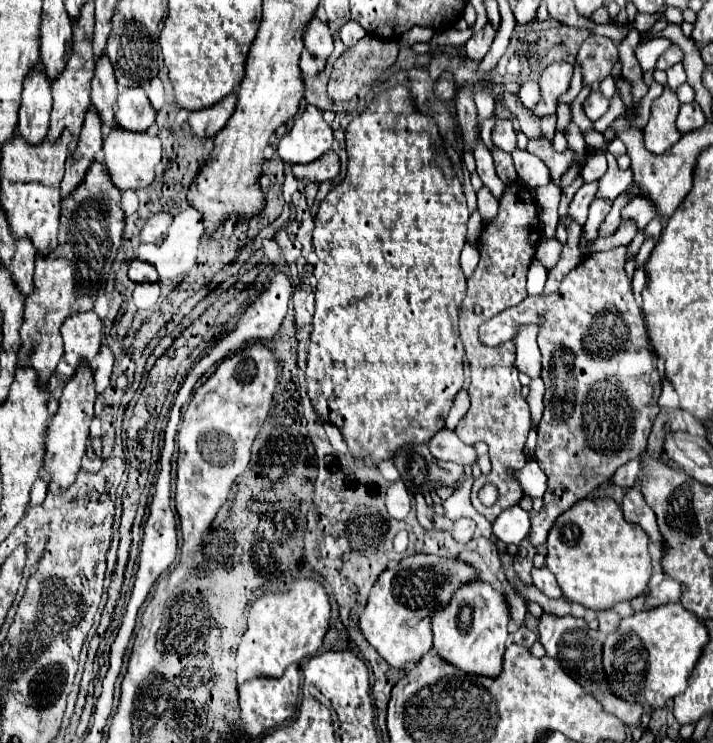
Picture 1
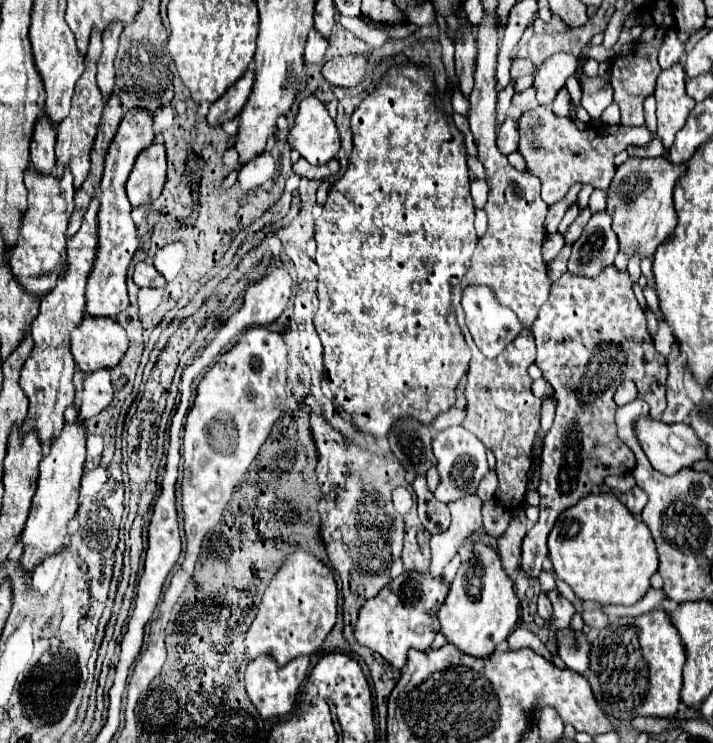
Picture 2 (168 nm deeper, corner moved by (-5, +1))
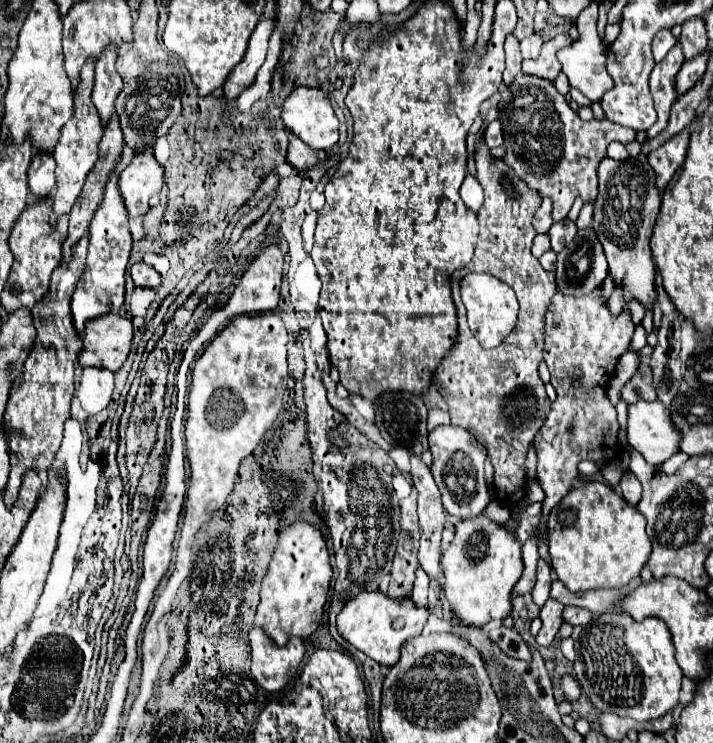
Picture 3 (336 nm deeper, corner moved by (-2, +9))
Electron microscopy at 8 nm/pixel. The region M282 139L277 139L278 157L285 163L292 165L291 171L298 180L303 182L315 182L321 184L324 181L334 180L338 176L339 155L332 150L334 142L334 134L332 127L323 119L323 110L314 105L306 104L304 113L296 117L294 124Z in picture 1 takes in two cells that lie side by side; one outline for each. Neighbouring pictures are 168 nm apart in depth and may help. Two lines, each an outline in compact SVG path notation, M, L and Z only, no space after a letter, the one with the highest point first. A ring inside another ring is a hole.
M306 104L304 113L296 117L294 124L282 139L277 139L278 157L285 163L312 164L332 150L332 127L323 119L323 110Z
M329 150L320 160L315 160L312 164L295 164L292 165L291 171L298 180L303 182L315 182L321 184L324 181L334 180L338 176L339 155L335 150Z

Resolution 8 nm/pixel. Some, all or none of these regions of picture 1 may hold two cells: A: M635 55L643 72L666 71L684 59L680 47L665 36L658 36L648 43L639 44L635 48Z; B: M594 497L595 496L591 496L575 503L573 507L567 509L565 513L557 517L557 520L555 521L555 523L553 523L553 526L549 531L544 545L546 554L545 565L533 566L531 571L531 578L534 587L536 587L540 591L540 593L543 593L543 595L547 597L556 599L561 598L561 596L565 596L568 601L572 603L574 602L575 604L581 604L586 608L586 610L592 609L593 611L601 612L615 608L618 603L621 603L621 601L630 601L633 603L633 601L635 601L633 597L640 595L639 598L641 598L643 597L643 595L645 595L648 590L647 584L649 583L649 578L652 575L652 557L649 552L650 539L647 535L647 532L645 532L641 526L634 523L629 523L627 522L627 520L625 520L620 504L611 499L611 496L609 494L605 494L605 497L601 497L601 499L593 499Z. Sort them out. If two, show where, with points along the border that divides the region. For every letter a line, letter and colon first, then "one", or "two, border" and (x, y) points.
A: two, border (673, 43), (656, 60), (656, 69)
B: two, border (544, 565), (555, 578), (562, 595)

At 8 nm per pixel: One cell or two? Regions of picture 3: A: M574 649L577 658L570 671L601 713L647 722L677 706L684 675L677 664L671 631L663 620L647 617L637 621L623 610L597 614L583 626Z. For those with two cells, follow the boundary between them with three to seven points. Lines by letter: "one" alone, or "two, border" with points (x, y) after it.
A: one

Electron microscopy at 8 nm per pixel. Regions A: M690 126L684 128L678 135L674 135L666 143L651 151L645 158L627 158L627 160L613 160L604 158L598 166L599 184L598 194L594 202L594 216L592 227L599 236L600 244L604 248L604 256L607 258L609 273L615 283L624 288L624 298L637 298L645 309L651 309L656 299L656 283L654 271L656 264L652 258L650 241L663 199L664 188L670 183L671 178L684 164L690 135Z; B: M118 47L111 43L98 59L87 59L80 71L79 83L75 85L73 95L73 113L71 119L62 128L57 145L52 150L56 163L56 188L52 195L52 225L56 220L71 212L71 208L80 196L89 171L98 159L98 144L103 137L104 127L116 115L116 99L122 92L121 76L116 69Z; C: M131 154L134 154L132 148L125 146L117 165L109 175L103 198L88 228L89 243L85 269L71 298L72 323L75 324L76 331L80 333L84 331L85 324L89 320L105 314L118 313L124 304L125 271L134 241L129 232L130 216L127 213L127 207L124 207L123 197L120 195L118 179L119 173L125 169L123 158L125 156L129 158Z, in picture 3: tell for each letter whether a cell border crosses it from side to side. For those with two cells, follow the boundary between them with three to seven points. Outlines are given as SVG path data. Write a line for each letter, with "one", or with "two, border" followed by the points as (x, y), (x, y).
A: two, border (646, 158), (646, 161), (655, 173), (655, 185), (663, 191)
B: two, border (96, 59), (90, 98), (104, 126)
C: one

